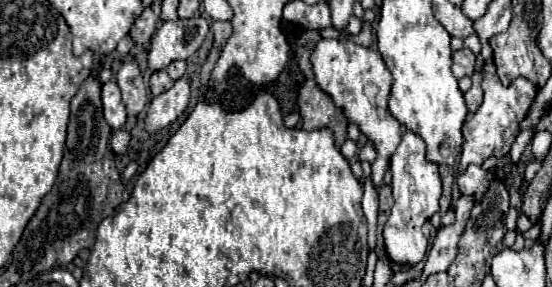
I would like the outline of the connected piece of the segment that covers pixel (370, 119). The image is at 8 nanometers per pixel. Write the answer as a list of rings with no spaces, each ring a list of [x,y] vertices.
[[[322,39],[316,45],[310,61],[314,65],[314,77],[320,89],[326,91],[336,103],[336,107],[340,107],[346,113],[348,121],[356,123],[360,131],[374,143],[378,159],[372,163],[372,179],[374,185],[380,189],[384,171],[390,165],[390,157],[402,139],[400,123],[388,111],[388,93],[392,85],[390,71],[386,69],[380,53],[360,47],[350,39],[348,41]]]

